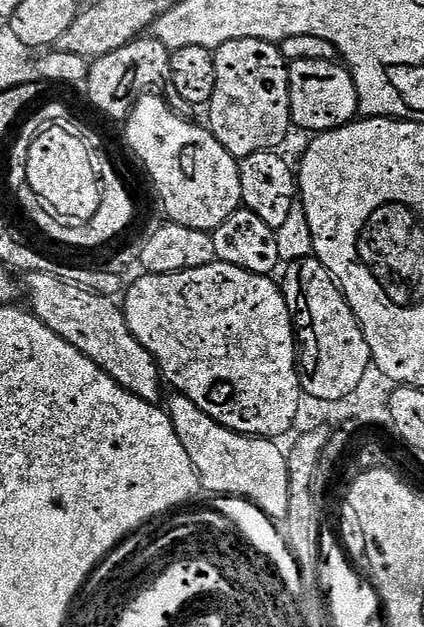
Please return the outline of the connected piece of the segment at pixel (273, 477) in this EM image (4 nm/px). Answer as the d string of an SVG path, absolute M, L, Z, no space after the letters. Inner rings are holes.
M173 393L172 399L166 403L168 419L174 424L174 432L178 440L182 440L182 448L186 448L186 456L190 456L190 464L194 464L199 485L204 486L212 496L227 496L232 500L253 502L266 517L273 520L284 520L288 517L288 460L283 449L279 450L275 441L267 438L253 438L250 434L239 434L222 424L218 424L202 408L198 408L191 400L181 394Z

